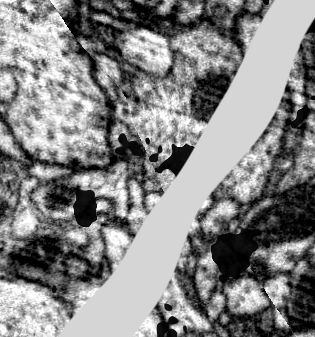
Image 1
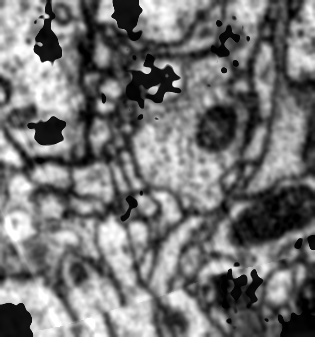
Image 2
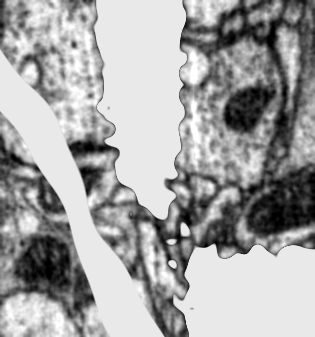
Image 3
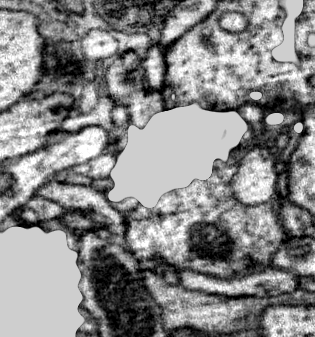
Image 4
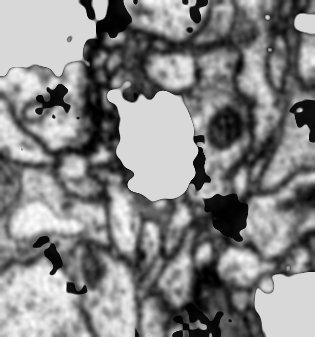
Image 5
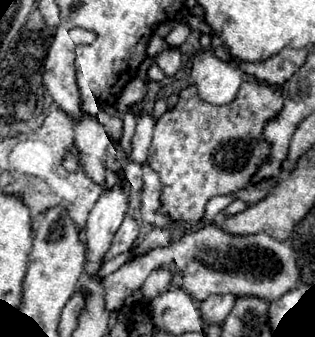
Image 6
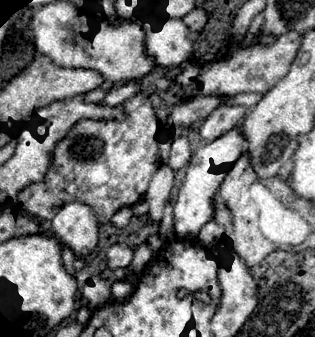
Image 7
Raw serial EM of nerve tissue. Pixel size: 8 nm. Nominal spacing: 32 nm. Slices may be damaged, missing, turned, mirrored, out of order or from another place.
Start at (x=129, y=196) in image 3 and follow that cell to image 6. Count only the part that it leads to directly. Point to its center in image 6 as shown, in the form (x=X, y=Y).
(x=93, y=138)

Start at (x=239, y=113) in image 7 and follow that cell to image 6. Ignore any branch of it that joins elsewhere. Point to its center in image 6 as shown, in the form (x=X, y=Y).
(x=130, y=231)

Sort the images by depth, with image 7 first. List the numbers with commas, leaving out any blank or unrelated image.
7, 5, 6, 2, 4, 1, 3

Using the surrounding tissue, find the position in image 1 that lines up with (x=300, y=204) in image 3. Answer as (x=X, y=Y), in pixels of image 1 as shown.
(x=300, y=218)

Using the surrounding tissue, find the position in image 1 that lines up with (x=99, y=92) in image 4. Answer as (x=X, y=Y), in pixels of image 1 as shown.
(x=69, y=224)

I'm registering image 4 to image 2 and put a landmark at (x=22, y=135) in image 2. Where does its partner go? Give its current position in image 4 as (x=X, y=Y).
(x=191, y=45)

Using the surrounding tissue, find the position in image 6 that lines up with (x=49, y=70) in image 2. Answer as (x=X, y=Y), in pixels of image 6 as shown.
(x=129, y=13)

